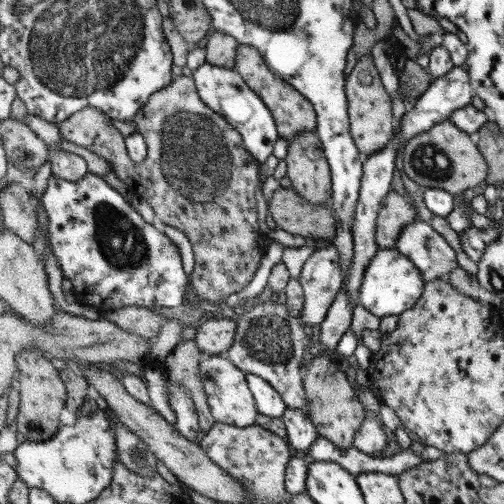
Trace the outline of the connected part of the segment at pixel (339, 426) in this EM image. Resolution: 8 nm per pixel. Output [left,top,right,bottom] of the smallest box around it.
[302,356,364,449]

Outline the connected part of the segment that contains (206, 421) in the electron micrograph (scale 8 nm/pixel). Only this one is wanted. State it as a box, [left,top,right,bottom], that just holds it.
[165,340,218,433]

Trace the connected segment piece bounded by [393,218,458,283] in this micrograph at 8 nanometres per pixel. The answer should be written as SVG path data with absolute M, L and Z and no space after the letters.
M418 218L402 229L393 248L417 268L424 283L438 280L458 268L453 248Z

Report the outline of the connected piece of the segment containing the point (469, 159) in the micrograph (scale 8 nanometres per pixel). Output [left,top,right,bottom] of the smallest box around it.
[401,119,487,196]

